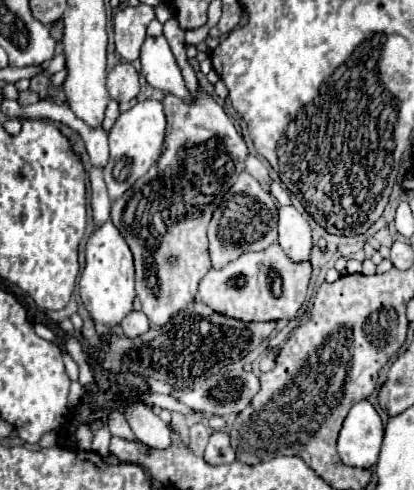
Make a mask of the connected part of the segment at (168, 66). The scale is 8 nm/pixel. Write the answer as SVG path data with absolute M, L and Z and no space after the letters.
M163 35L145 37L139 61L141 61L141 73L145 75L149 85L161 89L163 93L173 93L183 101L191 101L191 95L181 77L181 69L175 63L169 43Z

